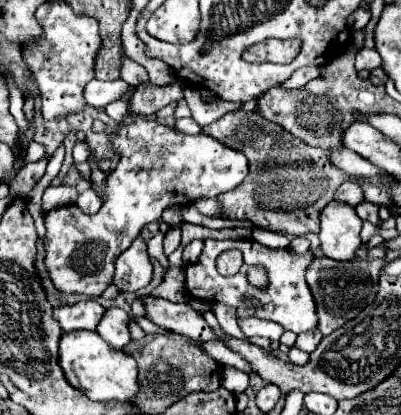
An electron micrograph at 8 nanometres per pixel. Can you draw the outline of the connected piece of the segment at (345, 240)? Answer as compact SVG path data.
M331 202L321 214L321 250L323 256L331 260L349 262L355 258L357 248L361 246L361 218L355 214L355 208Z

